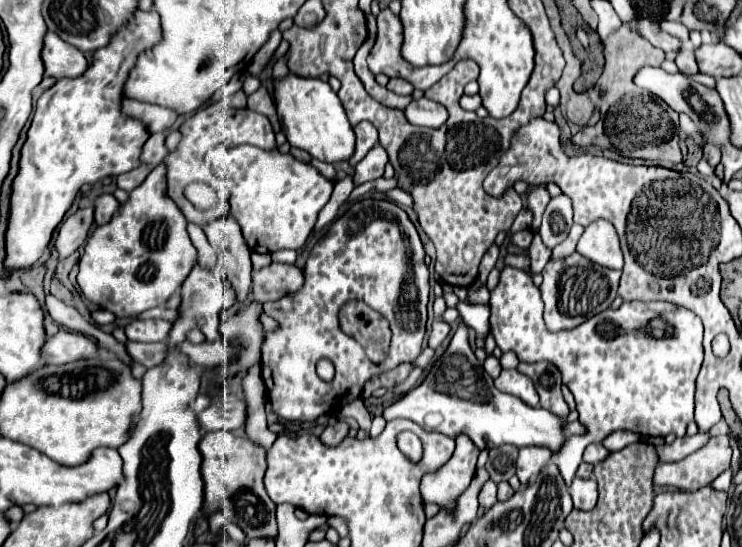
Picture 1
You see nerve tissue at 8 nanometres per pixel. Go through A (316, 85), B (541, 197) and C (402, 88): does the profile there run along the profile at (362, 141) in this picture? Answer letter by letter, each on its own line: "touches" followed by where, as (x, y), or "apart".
A: touches (355, 143)
B: apart
C: apart

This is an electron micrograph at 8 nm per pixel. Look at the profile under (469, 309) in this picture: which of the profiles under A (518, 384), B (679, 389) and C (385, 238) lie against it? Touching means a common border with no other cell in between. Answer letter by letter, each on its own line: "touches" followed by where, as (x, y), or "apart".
A: apart
B: touches (489, 318)
C: apart

